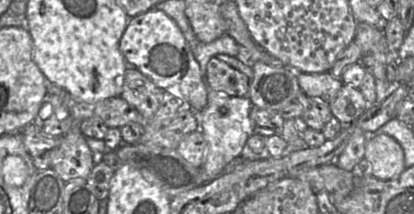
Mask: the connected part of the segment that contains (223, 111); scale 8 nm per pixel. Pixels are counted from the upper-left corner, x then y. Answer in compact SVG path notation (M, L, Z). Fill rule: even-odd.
M207 88L207 105L199 115L199 129L206 141L205 161L202 168L203 184L210 183L223 172L228 163L241 155L247 139L256 125L250 118L252 103L247 96L234 97Z

